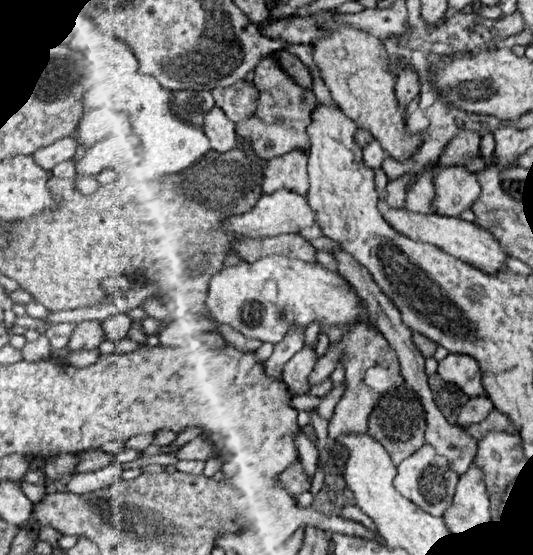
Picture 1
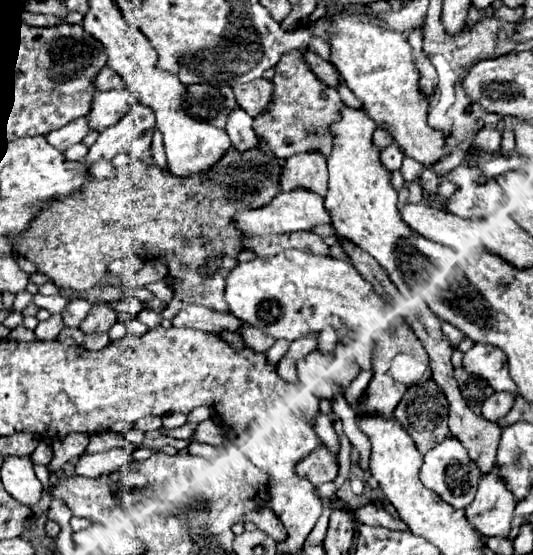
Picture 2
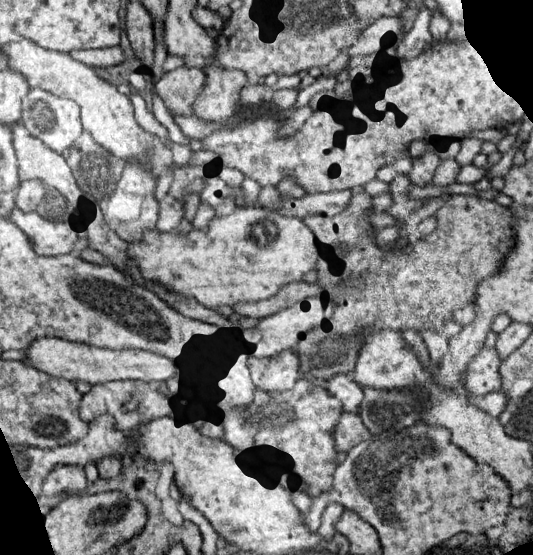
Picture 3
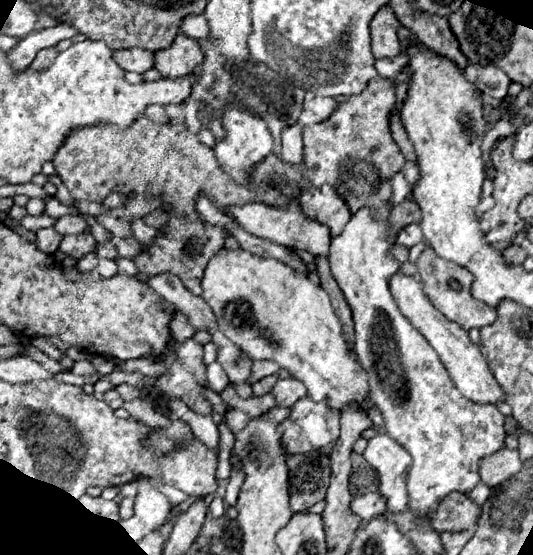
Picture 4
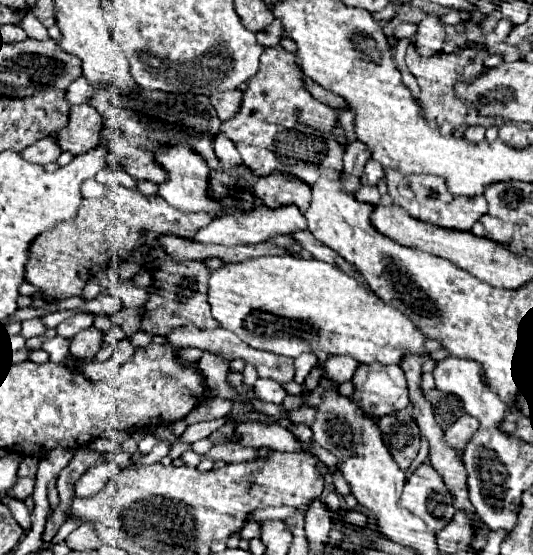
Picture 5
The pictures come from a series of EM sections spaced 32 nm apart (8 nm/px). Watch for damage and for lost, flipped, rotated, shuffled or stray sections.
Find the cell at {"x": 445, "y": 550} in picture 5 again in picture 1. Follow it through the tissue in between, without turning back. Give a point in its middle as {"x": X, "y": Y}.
{"x": 468, "y": 518}

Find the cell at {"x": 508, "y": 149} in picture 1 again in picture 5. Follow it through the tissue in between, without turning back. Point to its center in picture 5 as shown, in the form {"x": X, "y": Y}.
{"x": 515, "y": 136}

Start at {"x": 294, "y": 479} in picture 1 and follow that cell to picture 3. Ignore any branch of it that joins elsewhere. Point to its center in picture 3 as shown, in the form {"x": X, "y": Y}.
{"x": 177, "y": 89}

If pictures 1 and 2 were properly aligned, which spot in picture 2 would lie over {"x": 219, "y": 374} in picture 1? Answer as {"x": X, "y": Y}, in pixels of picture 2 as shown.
{"x": 238, "y": 368}

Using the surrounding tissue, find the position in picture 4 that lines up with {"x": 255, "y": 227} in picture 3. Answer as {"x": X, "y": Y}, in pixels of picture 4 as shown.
{"x": 239, "y": 321}

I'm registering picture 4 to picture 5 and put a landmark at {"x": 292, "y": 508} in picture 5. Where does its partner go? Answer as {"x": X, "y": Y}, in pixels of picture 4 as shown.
{"x": 178, "y": 492}

